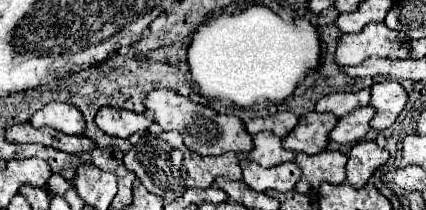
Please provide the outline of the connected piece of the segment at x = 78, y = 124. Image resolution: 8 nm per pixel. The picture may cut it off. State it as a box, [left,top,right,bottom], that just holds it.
[29,104,85,134]

